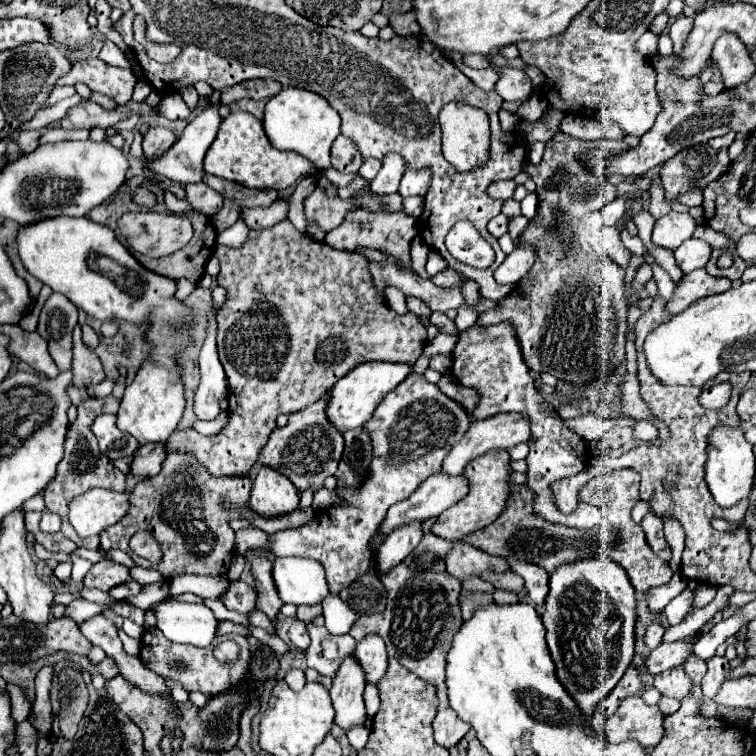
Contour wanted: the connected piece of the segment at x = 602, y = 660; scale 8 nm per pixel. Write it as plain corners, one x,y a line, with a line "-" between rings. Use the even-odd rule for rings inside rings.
602,556
562,564
550,572
550,592
544,602
542,624
556,664
556,674
576,698
584,718
592,718
594,706
610,694
634,656
636,598
626,570

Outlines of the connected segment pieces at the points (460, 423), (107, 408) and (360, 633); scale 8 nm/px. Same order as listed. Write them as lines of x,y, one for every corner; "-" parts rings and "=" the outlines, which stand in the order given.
410,372
404,382
384,396
368,424
364,424
364,430
368,430
372,440
368,478
358,488
338,490
336,494
344,504
326,508
326,516
320,512
308,526
270,534
268,540
272,554
318,560
326,570
330,594
340,594
342,588
356,582
370,568
370,540
374,538
372,526
378,526
384,520
386,510
392,504
408,498
432,472
440,472
444,456
464,436
468,426
470,416
458,402
444,396
422,374
=
112,394
106,396
106,398
88,398
88,400
78,404
78,418
72,424
72,428
68,430
68,438
64,442
64,458
58,464
58,476
44,490
46,508
50,512
56,512
56,514
62,516
62,534
82,548
96,550
96,548
100,548
100,540
98,538
78,538
76,536
72,526
68,526
68,502
74,496
78,496
78,494
82,494
90,488
124,490
124,474
118,468
114,468
108,458
104,458
100,454
100,450
96,446
96,438
94,438
94,434
90,434
90,424
94,422
94,418
104,414
104,412
118,412
118,404
120,404
120,400
114,398
=
406,564
396,566
392,574
384,574
382,584
388,592
388,606
382,614
362,616
350,636
362,640
366,634
378,634
386,642
386,652
390,658
396,658
410,672
418,674
426,682
432,682
438,688
440,710
434,718
434,738
442,748
456,746
470,730
468,722
460,720
458,714
448,706
448,690
446,690
446,654
452,646
454,634
462,626
460,616
460,582
452,578
448,572
414,572

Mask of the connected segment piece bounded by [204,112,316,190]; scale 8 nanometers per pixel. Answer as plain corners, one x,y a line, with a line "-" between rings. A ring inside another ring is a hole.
232,112
220,124
218,136
212,142
212,150
208,150
204,158
204,170
208,174
216,174
224,180
230,180
254,190
268,190
268,188
284,190
294,186
300,178
316,172
316,168
308,164
306,158
300,158
298,154
292,154
292,152
276,150
268,142
262,122
256,120
250,112

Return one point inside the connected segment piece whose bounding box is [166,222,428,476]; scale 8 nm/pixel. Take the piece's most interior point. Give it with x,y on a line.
299,314

